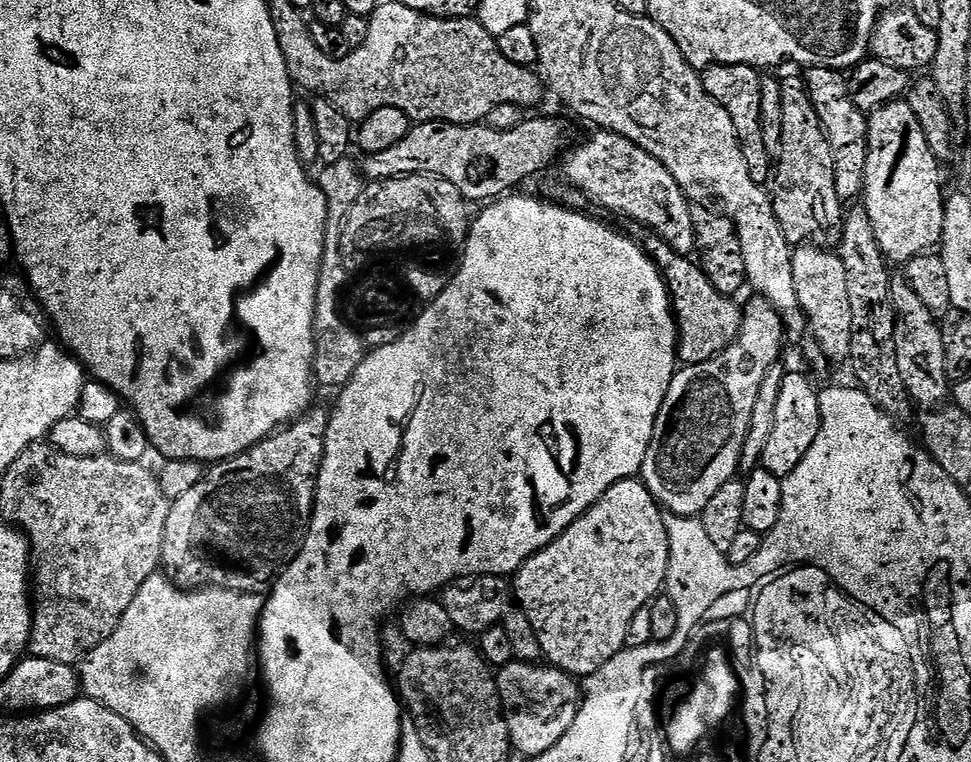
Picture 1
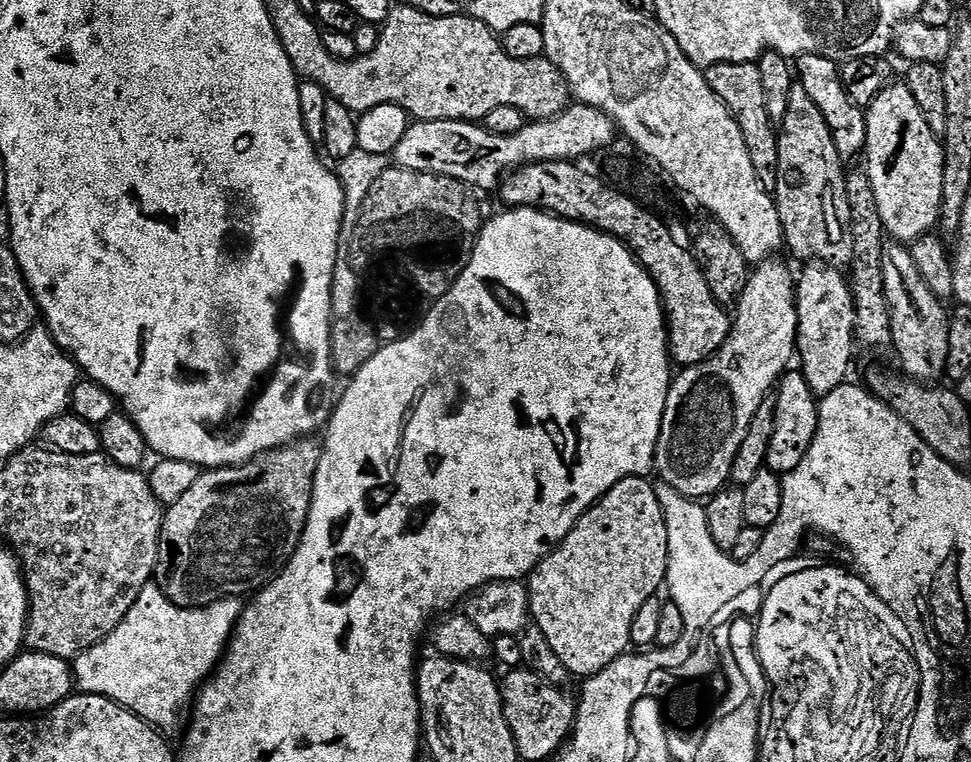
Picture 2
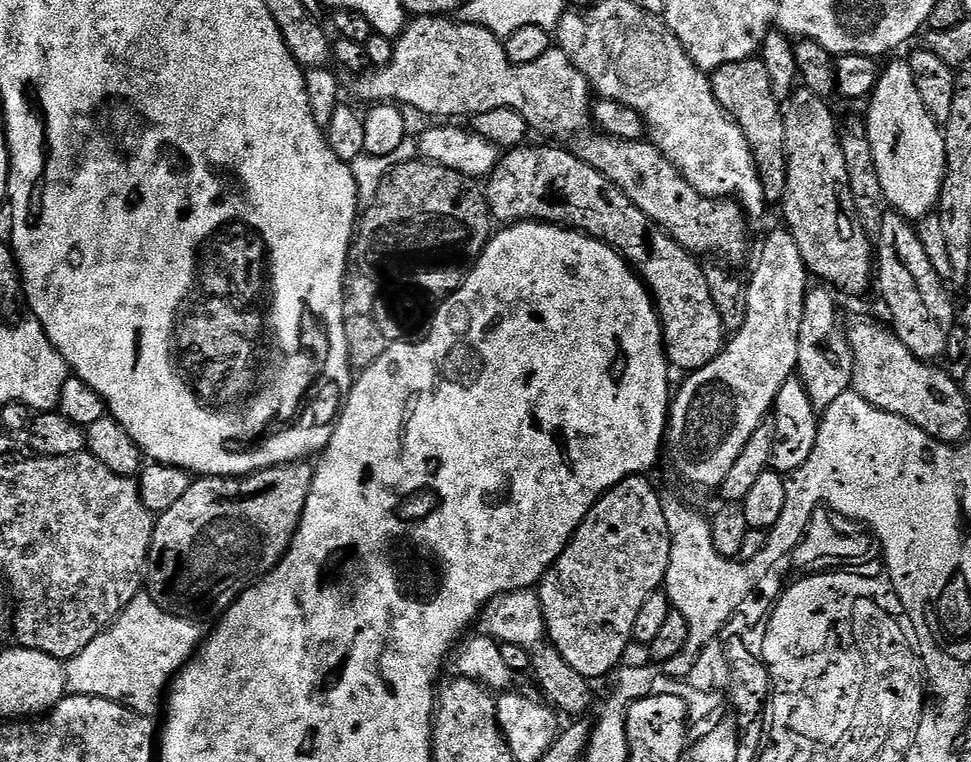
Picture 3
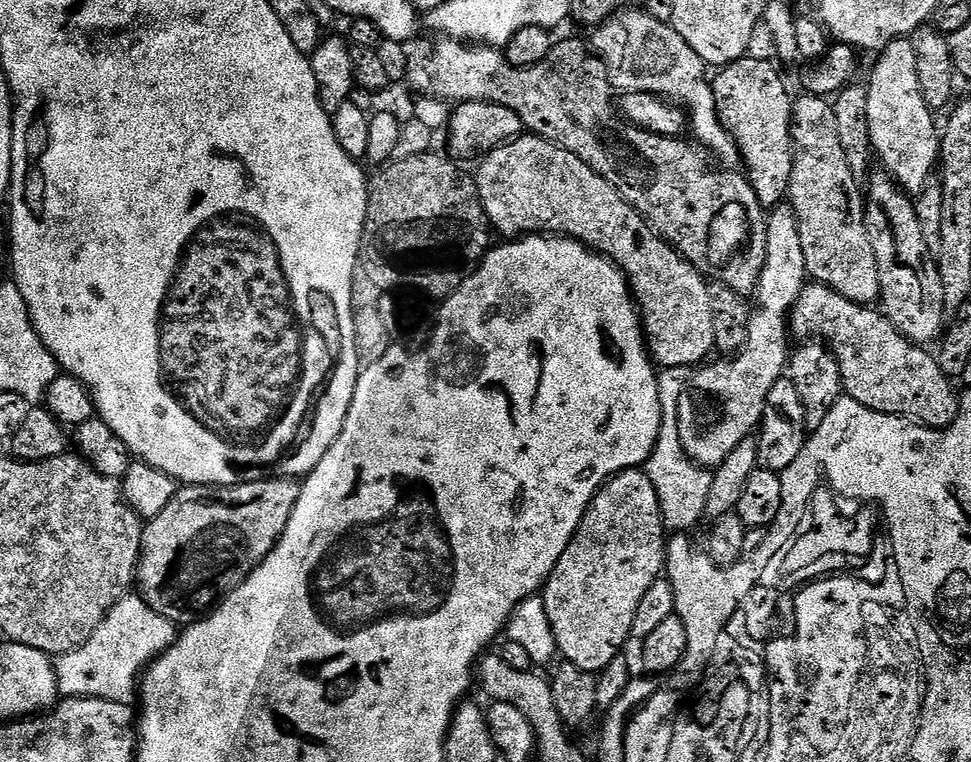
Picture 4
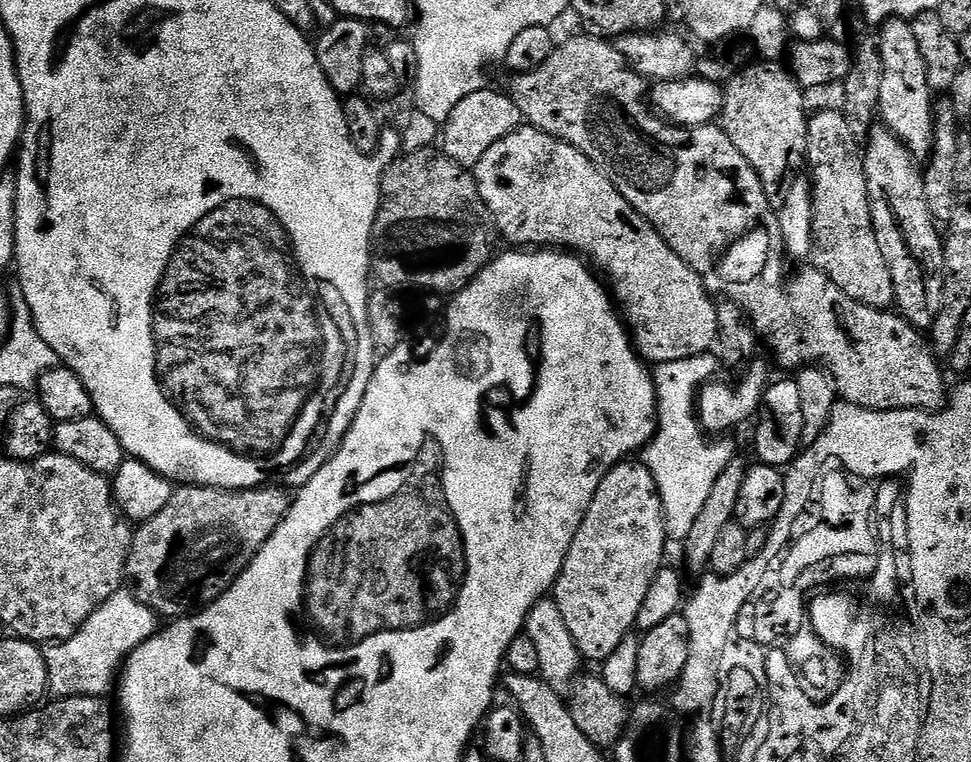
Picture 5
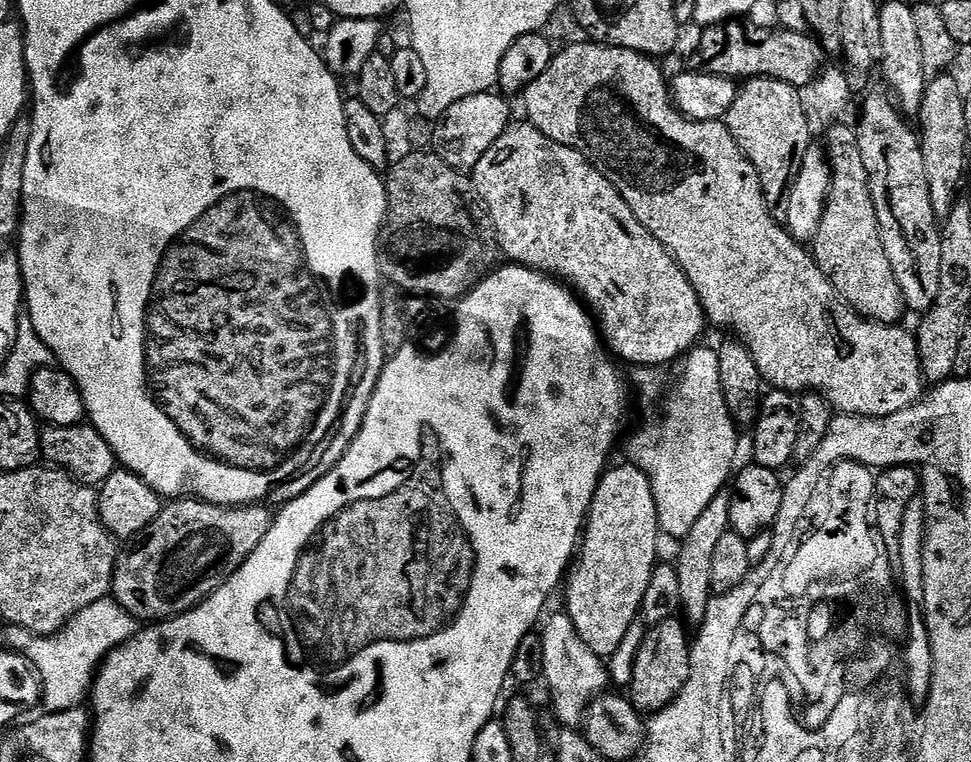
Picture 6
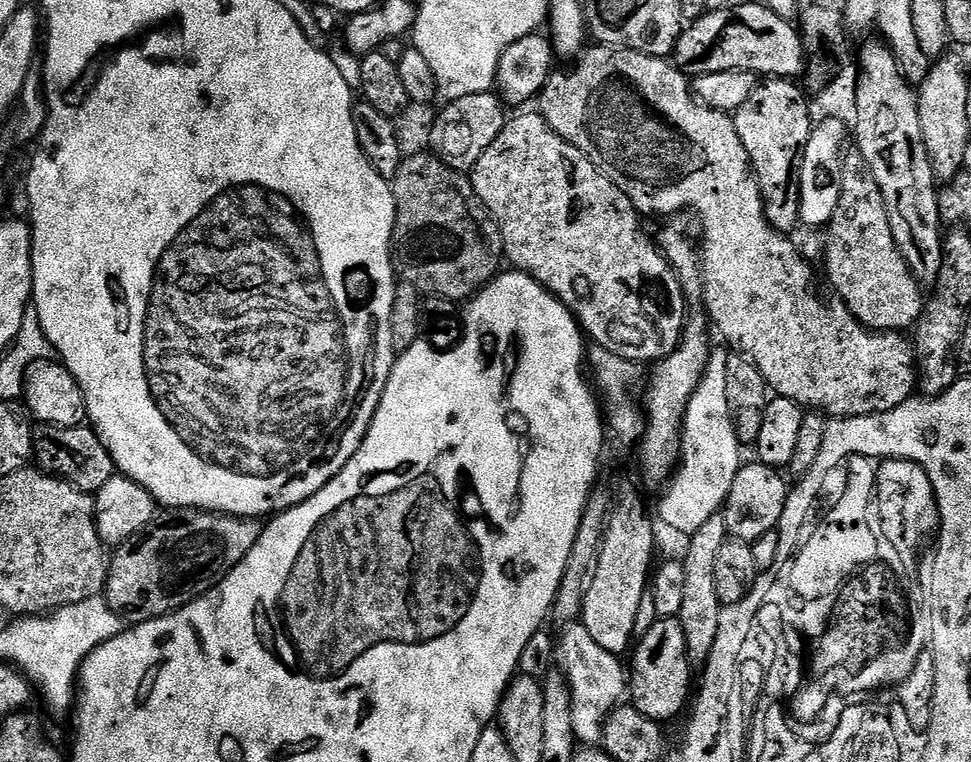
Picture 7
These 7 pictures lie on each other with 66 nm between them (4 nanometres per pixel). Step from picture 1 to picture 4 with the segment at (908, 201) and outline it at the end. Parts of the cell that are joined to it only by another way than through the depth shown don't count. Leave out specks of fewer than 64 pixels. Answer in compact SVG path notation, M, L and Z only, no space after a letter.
M900 37L896 40L892 40L891 43L887 45L885 49L883 49L882 56L879 58L875 68L874 72L872 74L872 78L870 82L868 81L868 100L867 100L867 120L870 122L870 136L871 136L871 142L873 151L875 152L875 155L877 156L877 159L880 161L882 160L883 164L881 164L888 172L890 176L904 190L910 194L918 194L923 191L923 188L927 183L929 183L929 180L933 177L931 176L934 168L939 165L939 158L940 158L940 128L938 125L938 122L936 124L934 120L935 113L933 112L933 109L931 109L926 102L924 95L922 94L922 86L921 86L921 78L918 76L918 56L917 56L917 50L915 43L908 39L907 37Z

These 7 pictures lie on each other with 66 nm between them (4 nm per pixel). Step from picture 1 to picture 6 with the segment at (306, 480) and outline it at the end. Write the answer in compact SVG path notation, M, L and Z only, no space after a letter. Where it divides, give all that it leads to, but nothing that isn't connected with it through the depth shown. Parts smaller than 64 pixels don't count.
M195 498L165 503L158 518L131 545L133 548L117 559L111 595L140 622L190 611L221 588L266 538L274 516L264 508L260 504L207 504Z

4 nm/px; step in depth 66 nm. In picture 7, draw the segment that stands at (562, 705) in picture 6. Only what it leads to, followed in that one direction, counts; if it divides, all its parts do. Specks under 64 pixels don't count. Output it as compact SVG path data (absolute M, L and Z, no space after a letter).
M572 622L567 625L568 628L555 641L555 665L563 674L568 683L570 690L570 718L574 722L574 734L577 741L584 746L596 746L604 739L604 723L606 718L621 703L620 700L625 699L628 690L628 672L622 666L623 661L612 654L610 650L602 650L602 646L598 646L598 642L594 642L594 638L590 638L590 630L586 630L586 626L582 622Z

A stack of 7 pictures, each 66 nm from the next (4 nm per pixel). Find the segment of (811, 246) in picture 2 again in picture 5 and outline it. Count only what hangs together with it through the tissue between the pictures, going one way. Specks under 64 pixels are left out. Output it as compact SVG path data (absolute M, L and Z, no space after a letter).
M843 111L820 112L809 119L806 164L810 172L812 168L811 267L830 277L834 286L854 298L854 302L891 309L896 302L894 282L874 234L862 144L850 130Z

